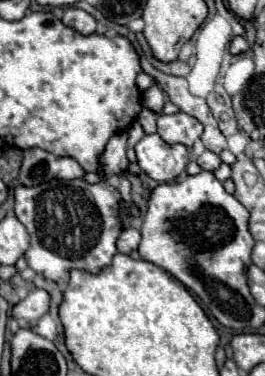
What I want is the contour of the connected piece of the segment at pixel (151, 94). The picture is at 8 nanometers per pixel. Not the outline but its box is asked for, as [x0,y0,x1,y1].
[142,83,166,111]

